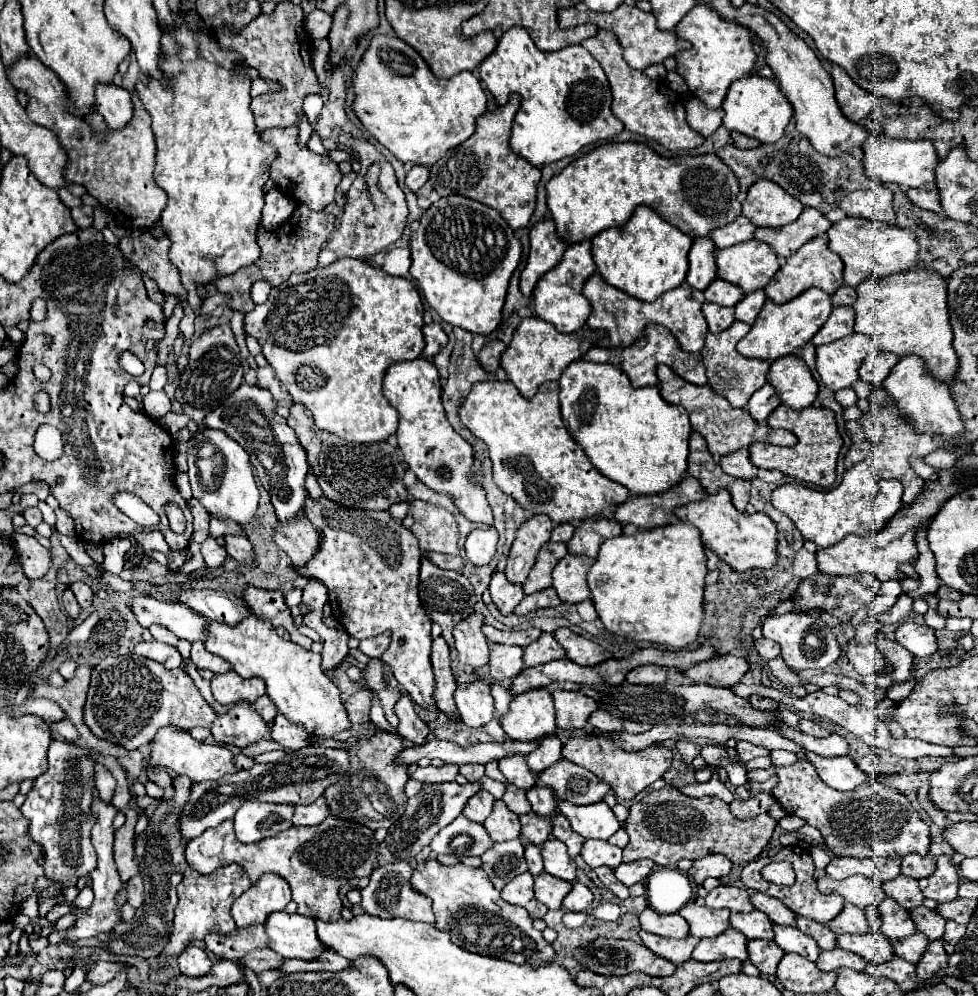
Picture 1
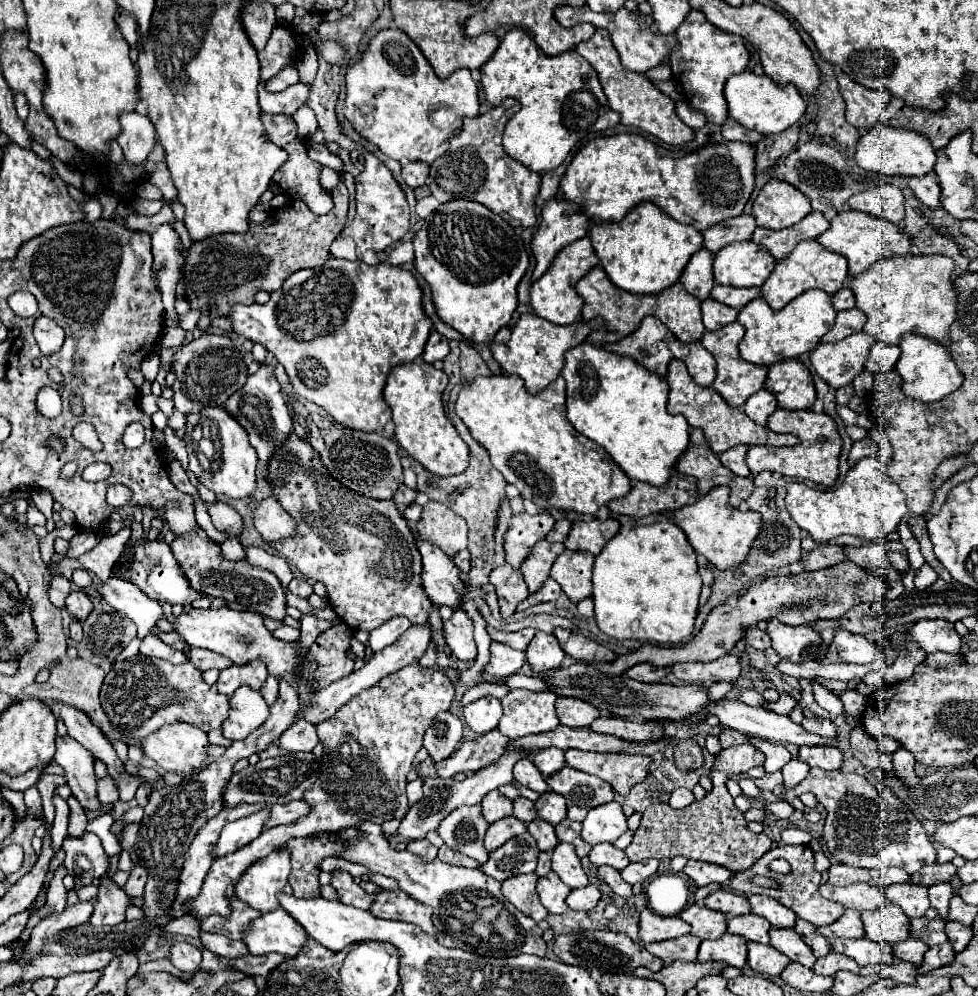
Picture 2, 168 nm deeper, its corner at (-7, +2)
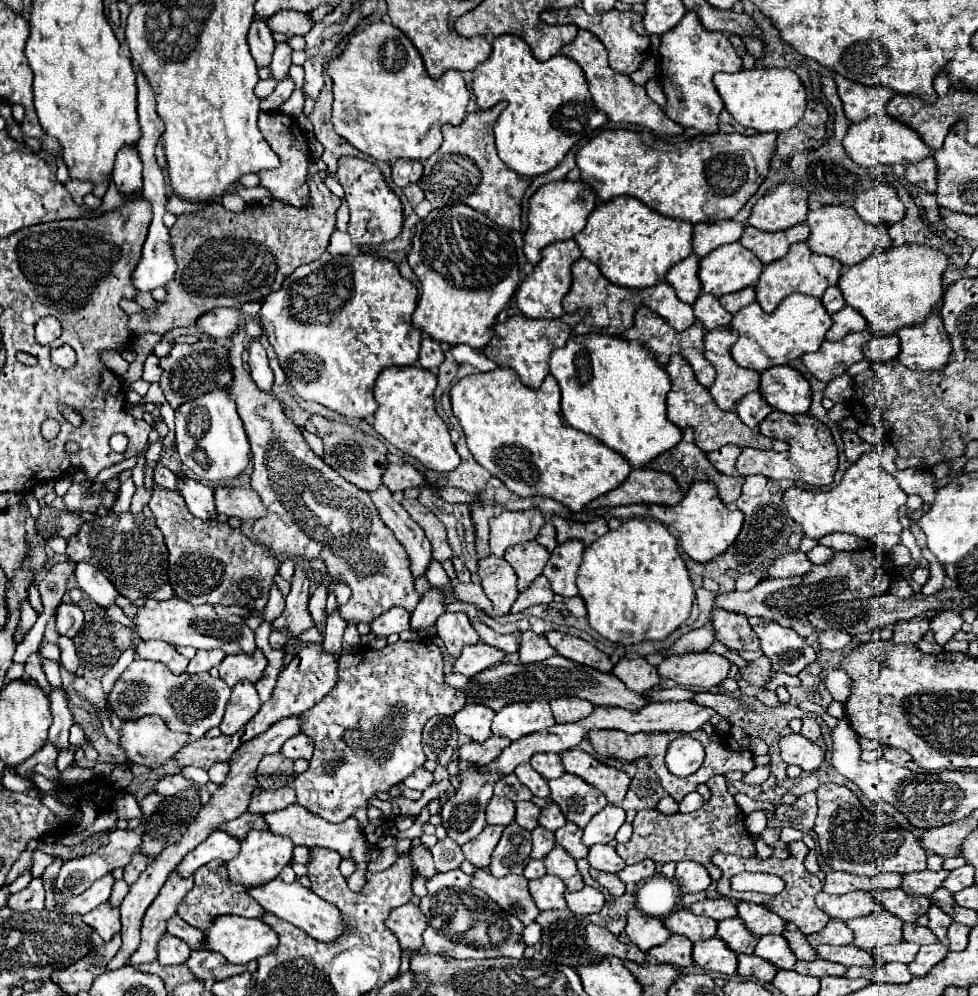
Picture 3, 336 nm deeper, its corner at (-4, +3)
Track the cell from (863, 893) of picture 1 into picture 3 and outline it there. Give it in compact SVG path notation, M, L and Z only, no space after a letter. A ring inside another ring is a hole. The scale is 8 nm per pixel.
M826 892L816 894L816 906L832 920L850 920L868 916L880 906L868 892L848 892L842 896L830 896Z

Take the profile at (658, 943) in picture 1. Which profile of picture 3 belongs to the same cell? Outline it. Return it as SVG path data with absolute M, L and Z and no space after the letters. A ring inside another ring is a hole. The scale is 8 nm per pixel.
M670 936L664 944L648 950L648 956L656 958L660 964L690 966L692 964L692 942L684 936Z

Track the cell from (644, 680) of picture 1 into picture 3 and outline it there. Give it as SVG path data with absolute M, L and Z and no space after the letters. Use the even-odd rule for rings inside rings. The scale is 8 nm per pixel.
M622 658L612 674L620 678L632 692L646 692L660 684L660 676L652 664L648 664L644 658Z

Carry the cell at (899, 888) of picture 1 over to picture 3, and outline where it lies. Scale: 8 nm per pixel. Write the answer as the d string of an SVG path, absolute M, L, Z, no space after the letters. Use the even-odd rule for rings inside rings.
M900 888L878 890L872 892L872 896L880 904L880 908L898 916L902 922L916 922L930 908L930 900L926 896L910 896Z

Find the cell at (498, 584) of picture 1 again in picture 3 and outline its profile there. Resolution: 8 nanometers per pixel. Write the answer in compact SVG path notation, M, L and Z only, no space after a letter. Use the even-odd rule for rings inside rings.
M494 554L478 560L478 576L480 584L494 606L496 616L504 616L510 612L510 606L518 598L516 590L516 574L504 558Z

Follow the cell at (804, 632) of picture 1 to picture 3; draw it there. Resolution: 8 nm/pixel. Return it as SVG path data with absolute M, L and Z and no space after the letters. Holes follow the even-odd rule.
M762 620L752 630L760 640L760 650L766 658L770 658L774 672L796 676L816 660L814 648L806 644L806 640L800 638L792 628Z

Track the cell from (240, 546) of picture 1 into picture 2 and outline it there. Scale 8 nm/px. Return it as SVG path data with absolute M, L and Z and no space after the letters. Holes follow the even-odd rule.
M217 501L217 503L207 505L207 509L209 509L209 515L213 519L213 525L219 531L227 533L227 539L241 537L241 533L243 533L243 519L233 507L229 507L225 501Z

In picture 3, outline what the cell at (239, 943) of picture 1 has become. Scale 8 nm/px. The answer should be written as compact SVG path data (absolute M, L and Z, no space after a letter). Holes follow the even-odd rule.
M212 860L212 862L204 864L202 868L198 868L198 872L194 872L194 888L178 904L176 914L198 930L206 930L206 926L210 926L212 920L222 914L238 914L238 916L249 918L262 917L266 911L260 908L260 904L256 904L254 900L248 900L248 898L250 896L246 896L246 890L228 878L226 864L222 860Z

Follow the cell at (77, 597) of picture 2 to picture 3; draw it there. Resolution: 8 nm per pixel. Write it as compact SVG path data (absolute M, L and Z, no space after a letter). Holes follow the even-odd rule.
M60 604L56 610L56 632L60 636L74 638L84 622L84 614L76 604Z

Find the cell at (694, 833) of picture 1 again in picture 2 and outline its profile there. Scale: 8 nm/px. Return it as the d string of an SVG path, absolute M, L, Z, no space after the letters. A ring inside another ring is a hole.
M751 743L723 749L713 761L713 769L711 769L713 789L701 801L695 801L693 805L683 809L673 809L669 803L653 803L651 807L645 809L641 817L641 825L635 831L633 843L625 849L629 861L643 861L649 857L673 859L675 855L685 855L687 859L699 859L699 861L723 865L733 873L749 869L757 859L761 859L771 849L771 839L767 837L767 833L755 835L747 831L743 813L735 807L726 782L733 775L746 773L751 767L763 763L765 763L763 751L759 751Z

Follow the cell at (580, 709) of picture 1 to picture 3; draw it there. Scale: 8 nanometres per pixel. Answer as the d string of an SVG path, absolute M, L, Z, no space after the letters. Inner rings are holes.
M564 696L564 698L552 700L550 708L554 712L554 720L558 724L564 724L564 722L578 722L586 718L594 710L594 704L586 700L578 700L576 696Z

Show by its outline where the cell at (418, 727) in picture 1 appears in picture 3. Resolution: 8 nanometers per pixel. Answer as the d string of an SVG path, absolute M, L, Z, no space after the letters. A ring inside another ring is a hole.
M434 716L426 722L422 730L422 748L426 758L442 766L448 766L456 750L456 740L458 732L450 716Z

